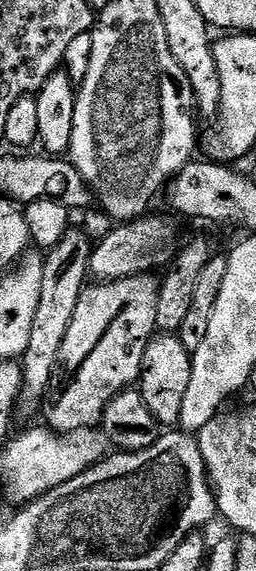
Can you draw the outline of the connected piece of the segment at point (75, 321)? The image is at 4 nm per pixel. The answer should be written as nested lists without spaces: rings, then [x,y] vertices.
[[[151,274],[131,275],[129,278],[100,281],[87,286],[79,297],[78,306],[74,309],[74,316],[70,321],[70,326],[66,329],[66,336],[61,344],[58,365],[61,370],[68,370],[68,373],[74,373],[81,367],[86,357],[94,351],[98,341],[102,339],[102,334],[113,324],[125,311],[124,307],[128,305],[138,305],[148,308],[148,311],[155,310],[157,303],[157,293],[159,291],[159,280]]]

